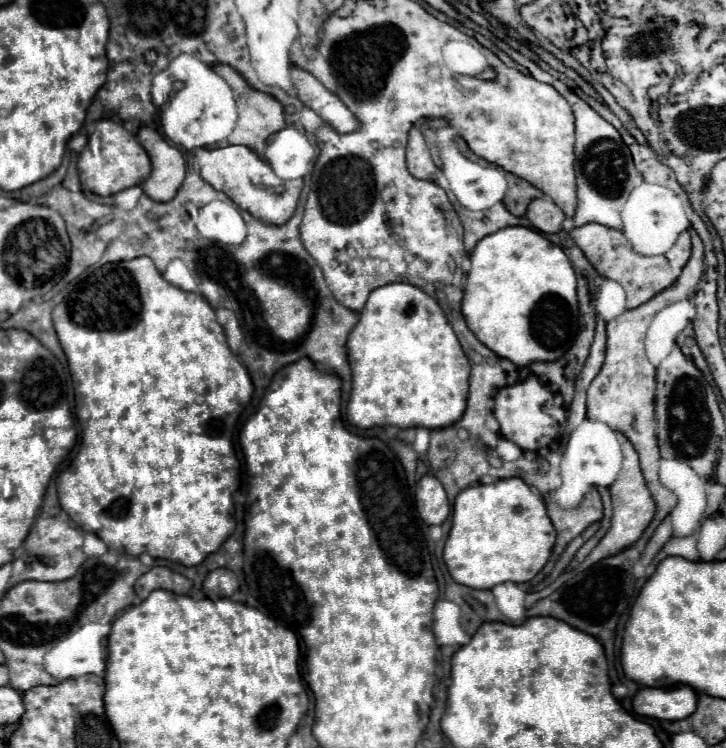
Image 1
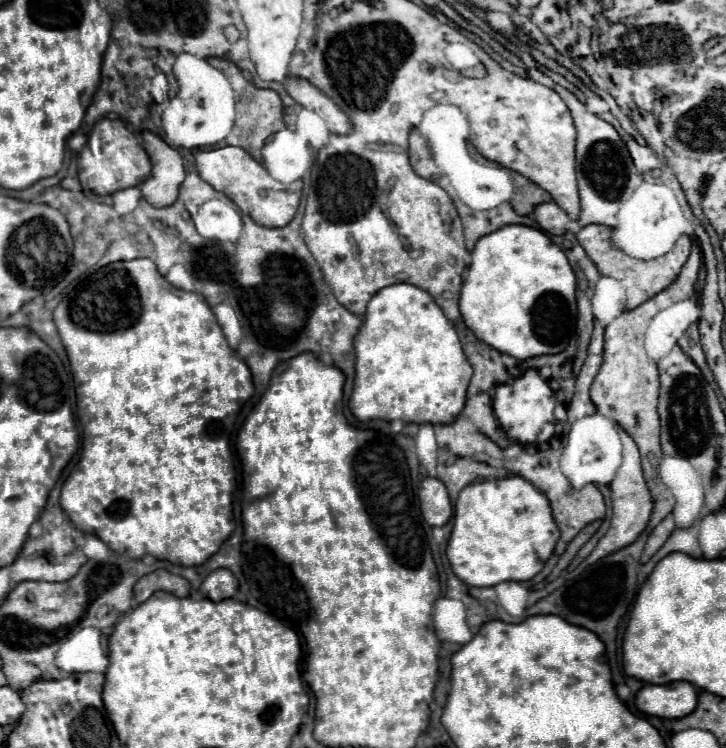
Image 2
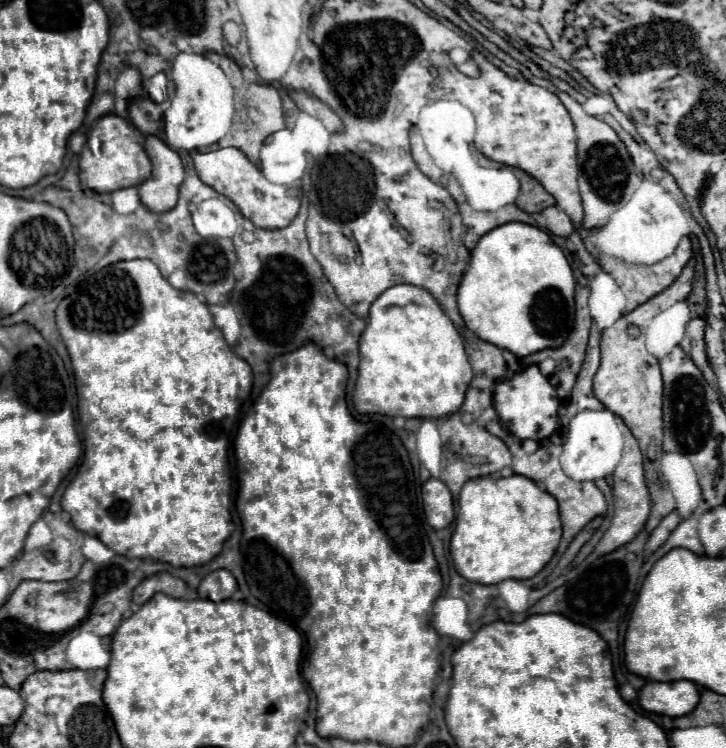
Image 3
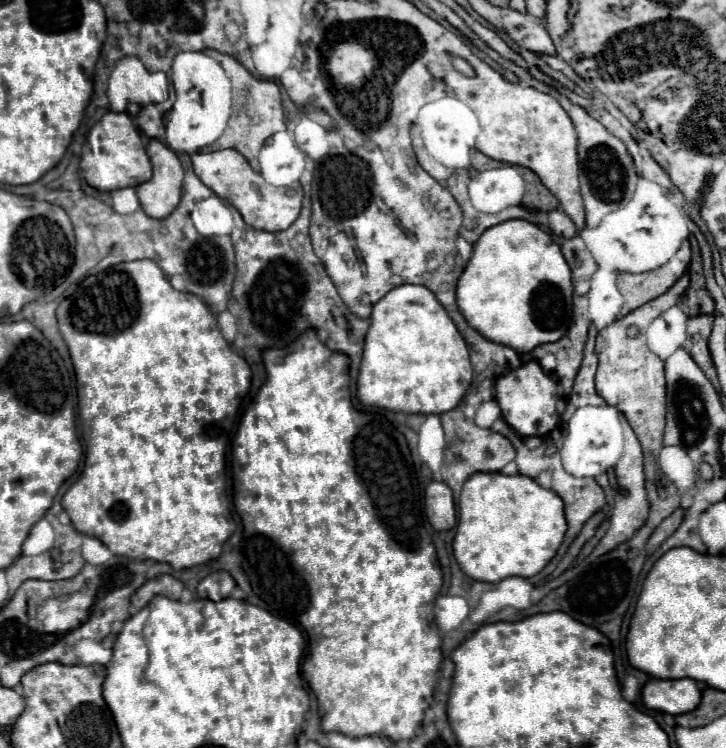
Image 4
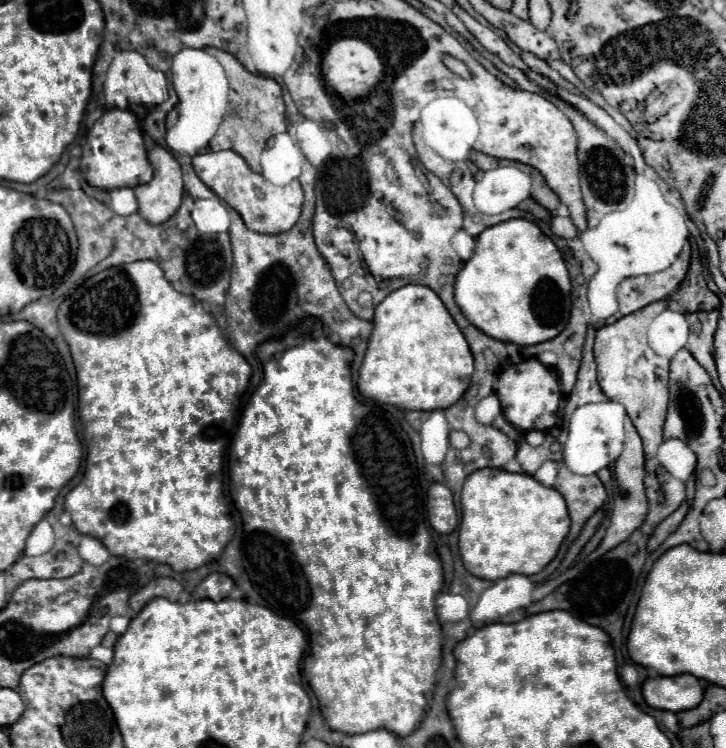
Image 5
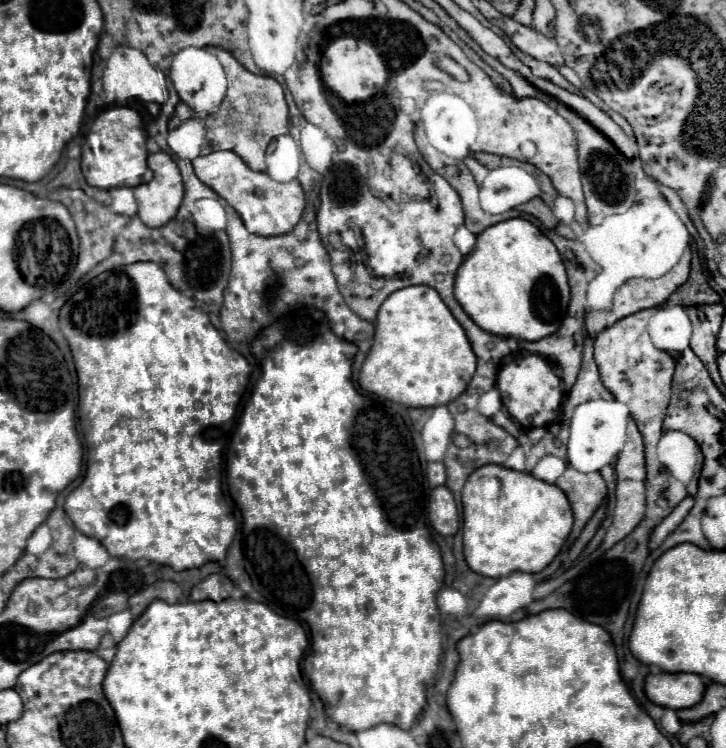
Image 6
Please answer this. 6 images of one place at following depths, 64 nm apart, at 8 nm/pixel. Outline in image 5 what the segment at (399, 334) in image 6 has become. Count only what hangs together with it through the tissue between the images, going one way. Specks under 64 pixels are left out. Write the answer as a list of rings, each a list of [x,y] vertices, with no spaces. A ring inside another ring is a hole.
[[[408,284],[390,292],[374,310],[374,328],[368,338],[364,362],[360,366],[358,392],[382,404],[396,406],[400,410],[436,410],[450,408],[468,390],[474,372],[474,358],[466,338],[448,314],[442,300],[428,286]]]

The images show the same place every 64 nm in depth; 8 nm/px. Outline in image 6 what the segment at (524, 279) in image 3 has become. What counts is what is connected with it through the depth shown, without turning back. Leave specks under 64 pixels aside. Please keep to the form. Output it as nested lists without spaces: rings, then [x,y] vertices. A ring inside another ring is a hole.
[[[512,218],[478,234],[474,250],[456,272],[454,296],[486,332],[536,342],[560,328],[570,302],[570,286],[556,246],[532,222]]]

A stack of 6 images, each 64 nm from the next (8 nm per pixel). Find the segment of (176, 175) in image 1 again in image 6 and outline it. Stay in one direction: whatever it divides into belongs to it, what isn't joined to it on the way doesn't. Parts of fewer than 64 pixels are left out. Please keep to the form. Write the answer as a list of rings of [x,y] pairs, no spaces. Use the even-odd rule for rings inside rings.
[[[166,152],[150,154],[148,166],[152,168],[154,178],[148,184],[136,186],[134,196],[140,220],[150,228],[158,228],[176,216],[184,186],[176,162]]]

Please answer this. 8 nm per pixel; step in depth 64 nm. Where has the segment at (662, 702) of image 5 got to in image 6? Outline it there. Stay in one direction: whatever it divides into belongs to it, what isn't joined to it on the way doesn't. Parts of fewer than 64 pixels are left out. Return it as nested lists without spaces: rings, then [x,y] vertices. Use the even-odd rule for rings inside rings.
[[[648,674],[644,682],[646,696],[652,704],[682,710],[698,704],[704,694],[704,682],[698,674]]]

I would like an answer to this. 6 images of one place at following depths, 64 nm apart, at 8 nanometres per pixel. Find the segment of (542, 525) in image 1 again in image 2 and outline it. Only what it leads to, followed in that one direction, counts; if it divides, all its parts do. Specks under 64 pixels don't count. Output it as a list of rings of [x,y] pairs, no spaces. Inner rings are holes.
[[[506,476],[496,480],[488,480],[488,482],[472,482],[470,486],[466,486],[458,500],[456,500],[456,508],[454,508],[454,528],[446,546],[446,556],[450,560],[452,572],[466,582],[468,586],[496,586],[500,582],[508,582],[508,580],[516,580],[516,582],[524,582],[534,578],[544,562],[550,558],[556,542],[558,542],[558,526],[552,518],[552,508],[548,504],[548,498],[538,492],[528,480],[520,478],[520,476]]]

